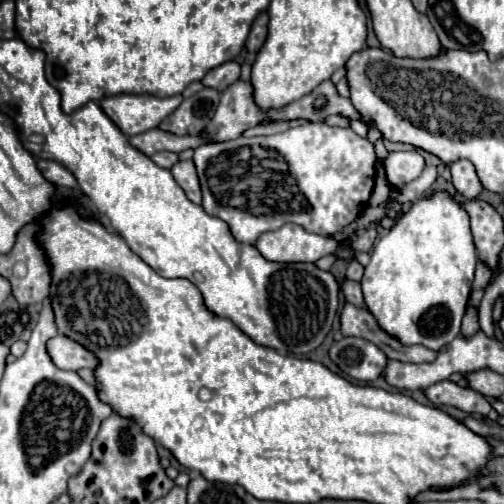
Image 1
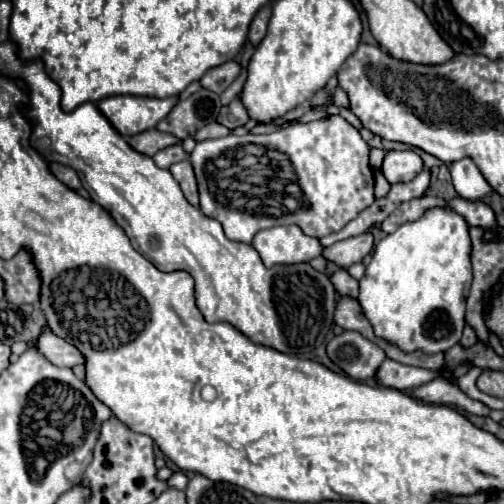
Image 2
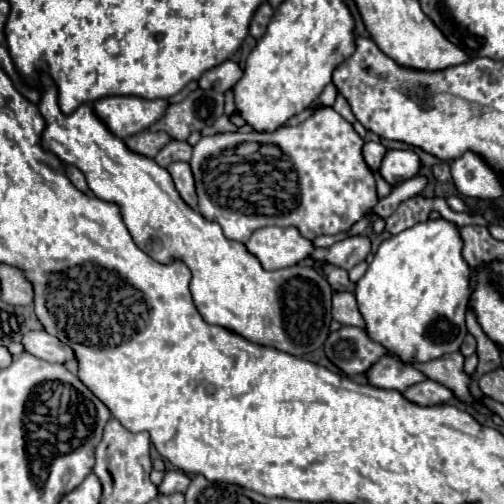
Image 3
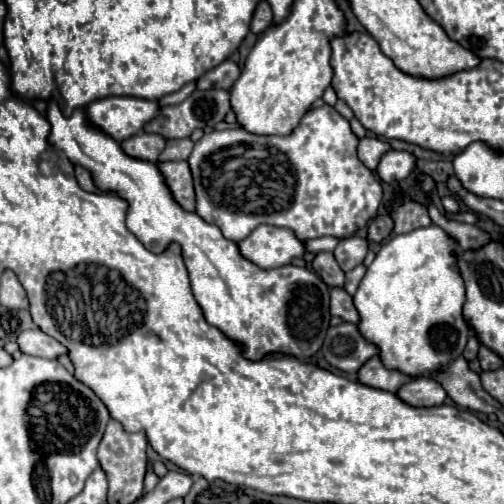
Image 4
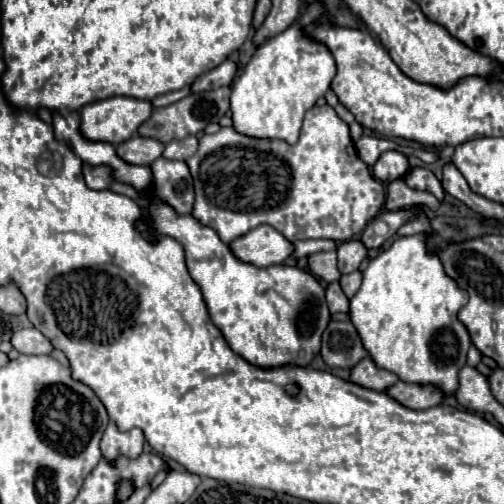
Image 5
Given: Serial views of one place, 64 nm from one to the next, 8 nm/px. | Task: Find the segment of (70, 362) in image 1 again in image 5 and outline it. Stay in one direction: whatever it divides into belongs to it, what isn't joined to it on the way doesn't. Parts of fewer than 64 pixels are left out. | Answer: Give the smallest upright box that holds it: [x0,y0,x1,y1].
[10,328,52,354]

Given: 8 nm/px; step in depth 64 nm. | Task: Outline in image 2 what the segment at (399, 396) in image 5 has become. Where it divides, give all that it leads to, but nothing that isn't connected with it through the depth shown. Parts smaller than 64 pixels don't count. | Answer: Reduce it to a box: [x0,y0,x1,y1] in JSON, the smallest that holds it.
[410,378,490,416]

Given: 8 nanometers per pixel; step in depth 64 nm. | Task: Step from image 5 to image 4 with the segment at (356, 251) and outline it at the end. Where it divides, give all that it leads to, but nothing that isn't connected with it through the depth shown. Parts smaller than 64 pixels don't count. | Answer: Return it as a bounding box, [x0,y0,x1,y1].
[334,236,368,272]

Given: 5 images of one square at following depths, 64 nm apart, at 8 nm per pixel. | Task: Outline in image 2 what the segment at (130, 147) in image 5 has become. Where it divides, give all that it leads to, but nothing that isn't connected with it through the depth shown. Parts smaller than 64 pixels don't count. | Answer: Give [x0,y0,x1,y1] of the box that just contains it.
[128,128,178,156]

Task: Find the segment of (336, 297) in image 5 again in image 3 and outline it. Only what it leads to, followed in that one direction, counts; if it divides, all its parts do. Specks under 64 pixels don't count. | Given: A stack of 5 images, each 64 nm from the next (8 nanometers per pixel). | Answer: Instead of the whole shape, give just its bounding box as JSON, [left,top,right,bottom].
[332,292,364,328]

